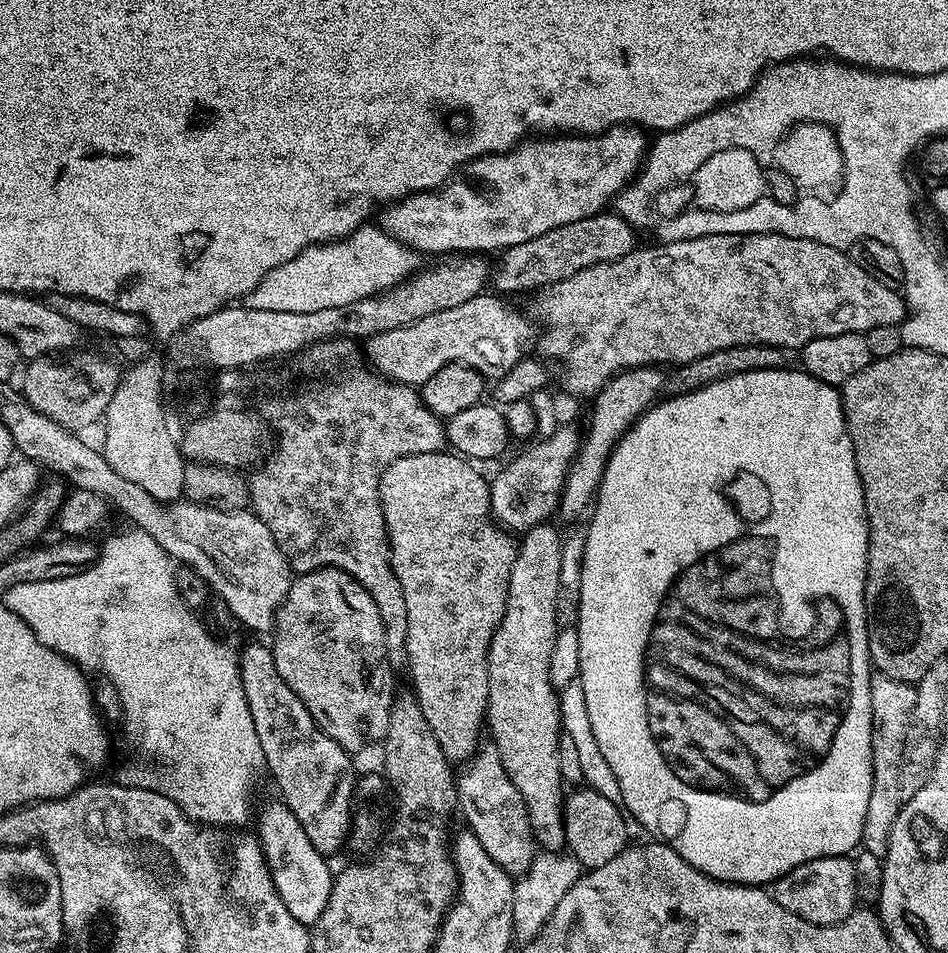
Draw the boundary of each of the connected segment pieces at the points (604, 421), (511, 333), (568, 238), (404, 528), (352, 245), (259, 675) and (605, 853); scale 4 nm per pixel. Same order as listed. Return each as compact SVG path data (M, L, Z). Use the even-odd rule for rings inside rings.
M653 366L650 368L627 368L625 372L619 374L612 380L602 386L602 390L597 392L591 401L592 413L588 416L588 429L583 429L580 438L580 447L568 467L568 473L565 476L564 489L561 490L560 505L558 516L568 522L580 522L585 519L586 513L593 507L597 492L600 491L600 483L604 477L604 471L608 465L608 459L612 449L620 443L621 436L648 411L649 407L657 403L658 397L664 392L664 382L666 372L663 367Z
M496 294L488 295L475 296L470 302L462 302L462 306L430 314L430 318L422 318L410 326L367 337L367 363L385 380L409 386L422 386L448 364L464 364L488 382L499 380L519 360L525 359L531 348L533 351L538 328L518 309L511 308L504 301L507 299Z
M605 210L596 216L582 218L578 222L570 222L566 226L558 226L554 230L546 230L546 234L538 234L538 238L530 238L530 242L522 242L513 248L503 249L499 257L500 265L495 265L490 276L490 284L497 293L530 292L547 288L554 282L562 282L580 270L592 266L614 262L638 247L638 233L632 225L617 216L615 211Z
M441 450L439 452L431 452L430 454L410 454L398 458L394 462L390 462L390 466L386 466L386 470L380 479L380 503L384 505L384 521L386 522L386 530L388 531L388 553L392 559L392 573L398 578L398 582L402 582L402 598L406 598L406 646L404 651L406 653L406 668L407 671L412 671L412 688L416 705L422 710L422 718L426 718L426 722L430 726L430 730L434 734L434 738L438 738L438 746L442 750L442 754L450 762L467 762L476 755L476 749L481 747L482 739L480 740L480 731L485 731L486 717L488 714L488 651L490 650L490 642L496 633L496 627L502 622L504 612L506 610L506 598L508 597L508 587L510 586L510 578L512 577L512 563L516 560L516 549L518 547L517 541L512 541L513 537L509 535L504 528L497 526L494 523L491 512L491 498L489 496L489 481L482 473L479 472L479 467L473 466L467 459L461 458L459 455L453 454L448 450Z
M369 222L343 240L334 240L330 244L311 244L309 248L304 248L294 258L278 266L276 271L267 272L262 282L258 282L254 290L250 290L247 299L254 310L272 310L290 314L310 314L316 310L330 310L334 306L346 307L398 287L421 267L420 260L421 257L414 249L406 248L402 242L387 236L375 223Z
M264 642L248 644L239 653L240 677L242 690L246 690L246 706L250 706L250 718L254 718L254 730L258 734L258 742L262 746L262 754L267 771L272 771L276 784L280 787L282 803L288 807L302 822L302 830L306 838L310 838L310 846L318 850L324 857L331 857L331 852L336 852L345 847L354 815L354 789L358 779L357 773L352 773L353 757L344 751L338 742L334 742L314 722L314 718L306 710L306 706L282 682L278 670L274 666L271 647Z
M580 786L565 795L564 842L567 851L579 862L581 869L606 866L610 858L618 858L618 854L629 847L630 837L624 818L621 805L610 802L610 798L602 798L602 794L590 787Z

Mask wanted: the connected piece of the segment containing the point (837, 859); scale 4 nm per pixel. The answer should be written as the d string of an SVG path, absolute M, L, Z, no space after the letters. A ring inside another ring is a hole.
M827 856L806 862L794 870L787 872L781 880L771 885L772 897L790 914L798 914L811 924L837 924L855 912L858 907L858 897L854 886L853 857Z

